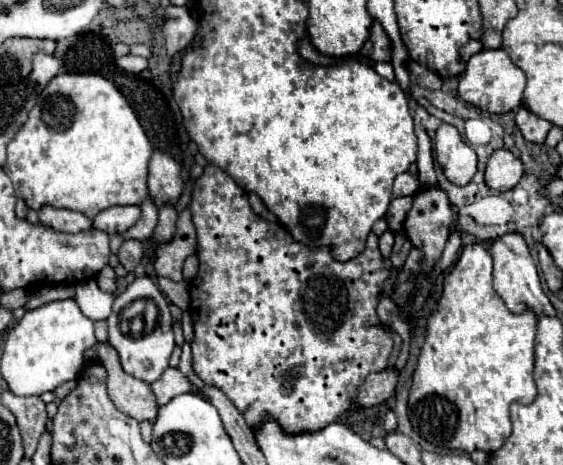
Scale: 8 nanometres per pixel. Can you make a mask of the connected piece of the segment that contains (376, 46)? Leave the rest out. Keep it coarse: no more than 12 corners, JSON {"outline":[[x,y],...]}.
{"outline":[[375,21],[361,55],[391,61],[389,35]]}

